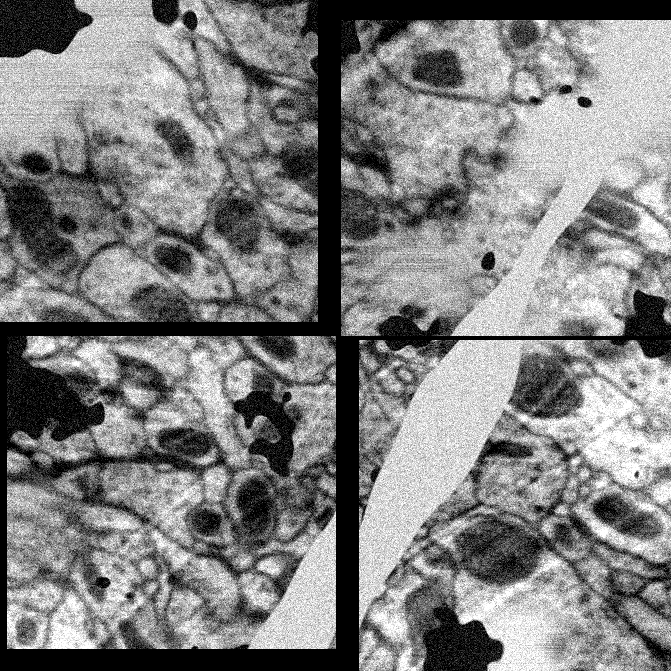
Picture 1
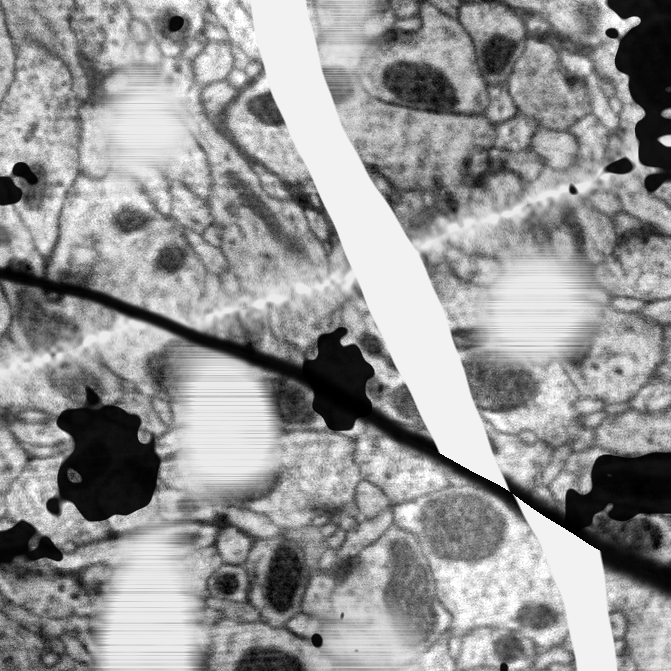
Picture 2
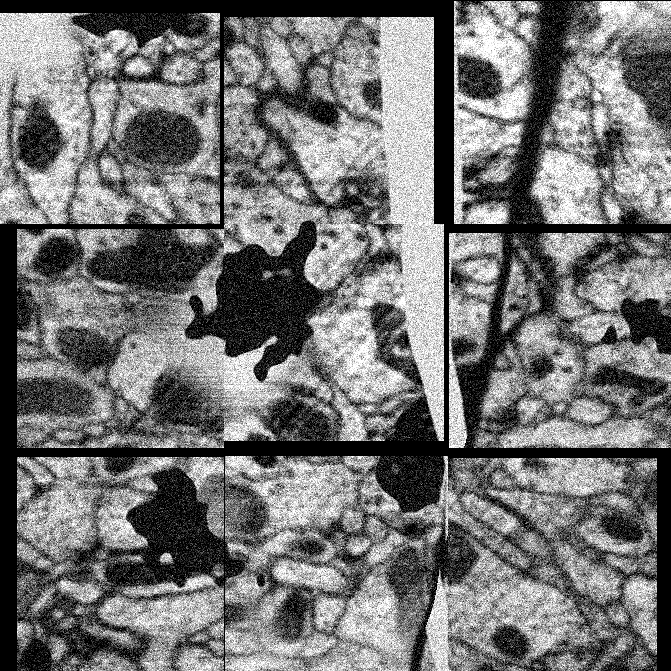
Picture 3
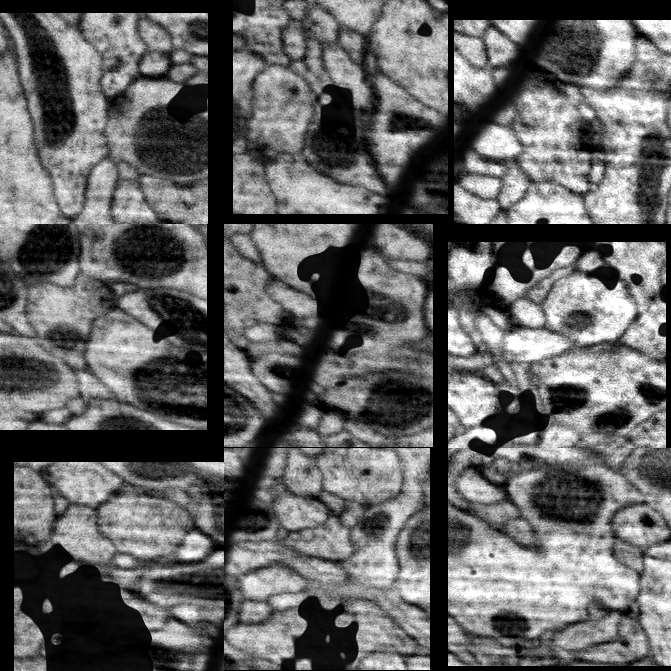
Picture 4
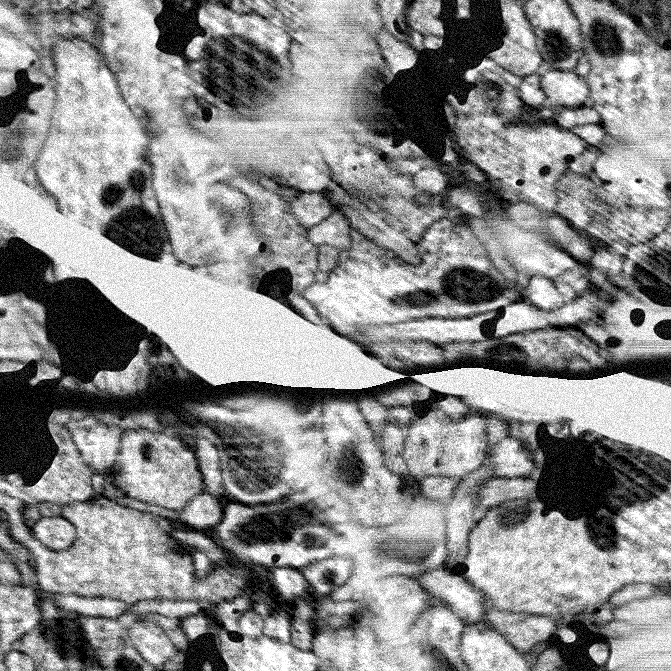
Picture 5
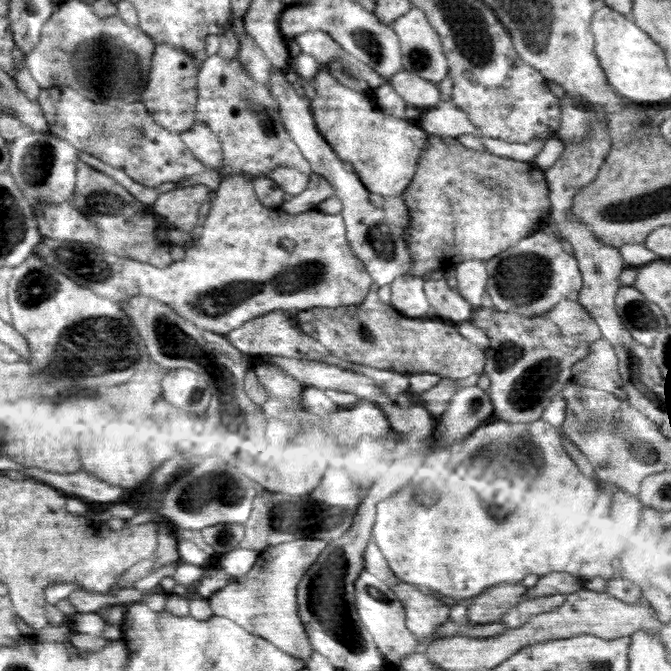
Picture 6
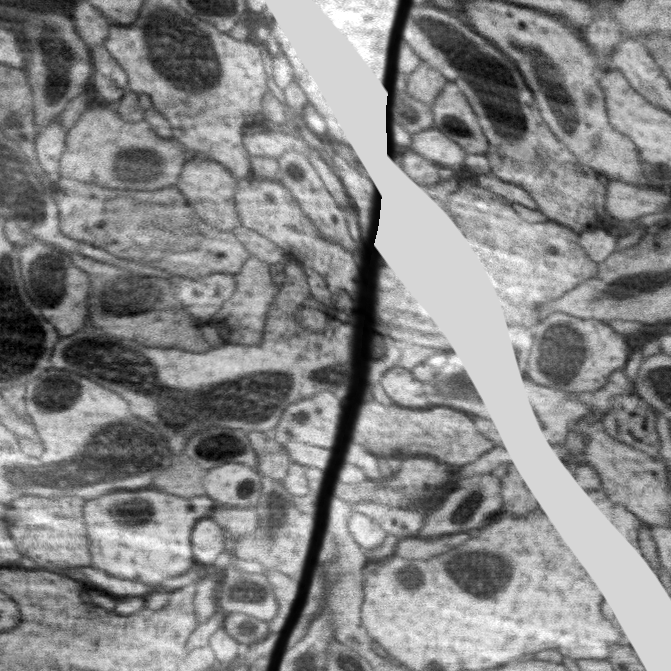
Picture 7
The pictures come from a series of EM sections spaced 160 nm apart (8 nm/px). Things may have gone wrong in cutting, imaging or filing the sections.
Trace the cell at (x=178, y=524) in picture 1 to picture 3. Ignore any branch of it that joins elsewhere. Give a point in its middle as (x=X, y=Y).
(x=166, y=621)

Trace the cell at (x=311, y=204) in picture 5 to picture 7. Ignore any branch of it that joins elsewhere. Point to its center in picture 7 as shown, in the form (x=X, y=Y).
(x=241, y=322)

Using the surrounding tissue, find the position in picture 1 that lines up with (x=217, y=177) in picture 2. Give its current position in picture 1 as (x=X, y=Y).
(x=242, y=91)

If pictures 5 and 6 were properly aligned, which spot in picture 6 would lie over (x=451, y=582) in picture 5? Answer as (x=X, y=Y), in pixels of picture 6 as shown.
(x=358, y=548)

